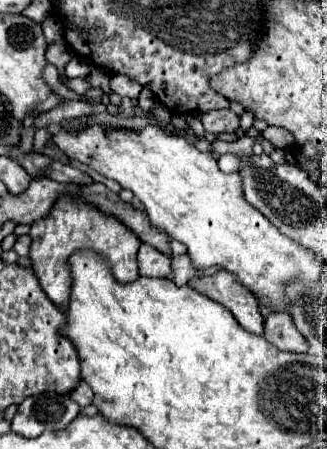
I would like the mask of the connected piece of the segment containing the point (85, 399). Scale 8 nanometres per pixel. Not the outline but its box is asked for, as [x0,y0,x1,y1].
[69,382,93,406]

